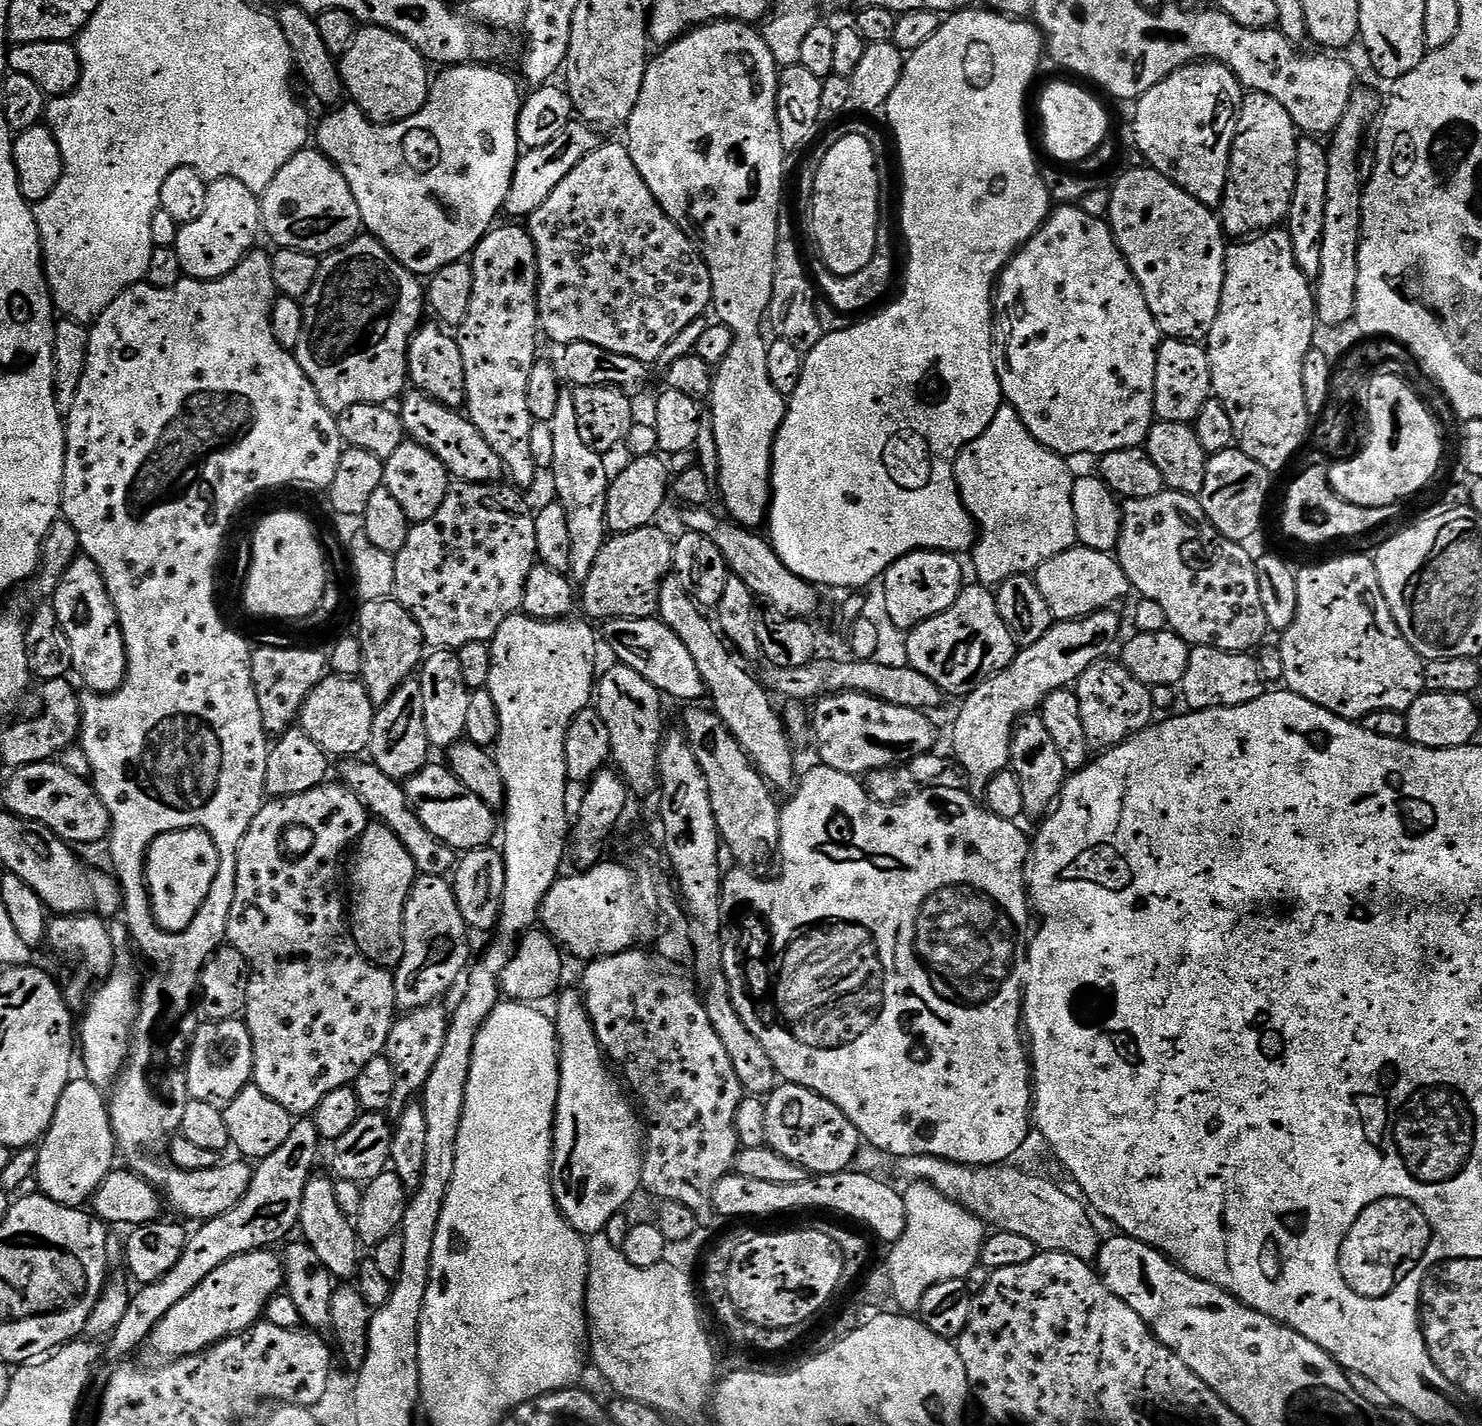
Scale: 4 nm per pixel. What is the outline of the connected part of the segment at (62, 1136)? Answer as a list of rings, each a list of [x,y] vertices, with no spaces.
[[[88,1079],[69,1080],[48,1133],[39,1145],[34,1184],[40,1187],[37,1189],[43,1195],[65,1208],[87,1205],[105,1178],[114,1171],[118,1149],[108,1106],[105,1093]]]

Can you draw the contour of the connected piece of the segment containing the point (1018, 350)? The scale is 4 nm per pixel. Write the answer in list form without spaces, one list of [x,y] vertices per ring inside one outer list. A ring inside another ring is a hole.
[[[1079,206],[1059,208],[1049,215],[1044,227],[1009,260],[1007,268],[998,277],[998,287],[994,292],[994,344],[998,349],[1000,389],[1004,392],[1004,400],[1015,408],[1032,437],[1042,446],[1065,458],[1073,458],[1072,456],[1099,458],[1114,450],[1139,448],[1147,441],[1148,432],[1156,416],[1156,367],[1162,333],[1146,302],[1142,286],[1136,281],[1136,276],[1130,270],[1126,258],[1120,253],[1116,235],[1112,233],[1109,221],[1091,217]]]

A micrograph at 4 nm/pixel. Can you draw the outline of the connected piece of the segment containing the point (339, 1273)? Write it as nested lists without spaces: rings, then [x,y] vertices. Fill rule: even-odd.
[[[314,1176],[308,1181],[301,1200],[298,1224],[300,1230],[302,1228],[305,1243],[310,1245],[335,1279],[350,1277],[353,1279],[357,1275],[362,1258],[359,1236],[355,1223],[342,1212],[338,1204],[335,1181],[331,1177],[328,1179]]]

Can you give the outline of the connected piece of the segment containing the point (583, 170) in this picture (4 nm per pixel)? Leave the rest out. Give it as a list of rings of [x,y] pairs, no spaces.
[[[601,143],[594,154],[582,158],[582,162],[578,162],[578,166],[574,166],[574,170],[570,170],[570,174],[566,174],[566,178],[562,178],[558,186],[554,186],[550,198],[546,198],[546,202],[542,202],[542,206],[538,206],[538,210],[527,217],[526,227],[536,247],[536,261],[540,272],[540,283],[536,286],[540,330],[559,346],[590,342],[590,346],[602,346],[602,350],[614,350],[614,354],[626,354],[626,358],[638,358],[638,362],[652,366],[655,365],[655,360],[659,361],[663,357],[666,346],[670,346],[670,342],[674,342],[674,338],[678,338],[678,334],[682,334],[682,330],[690,326],[690,322],[701,319],[705,315],[704,311],[712,308],[712,279],[701,249],[689,233],[664,213],[654,194],[650,194],[650,186],[646,186],[642,174],[638,174],[638,166],[634,166],[634,158],[630,158],[623,143]]]

